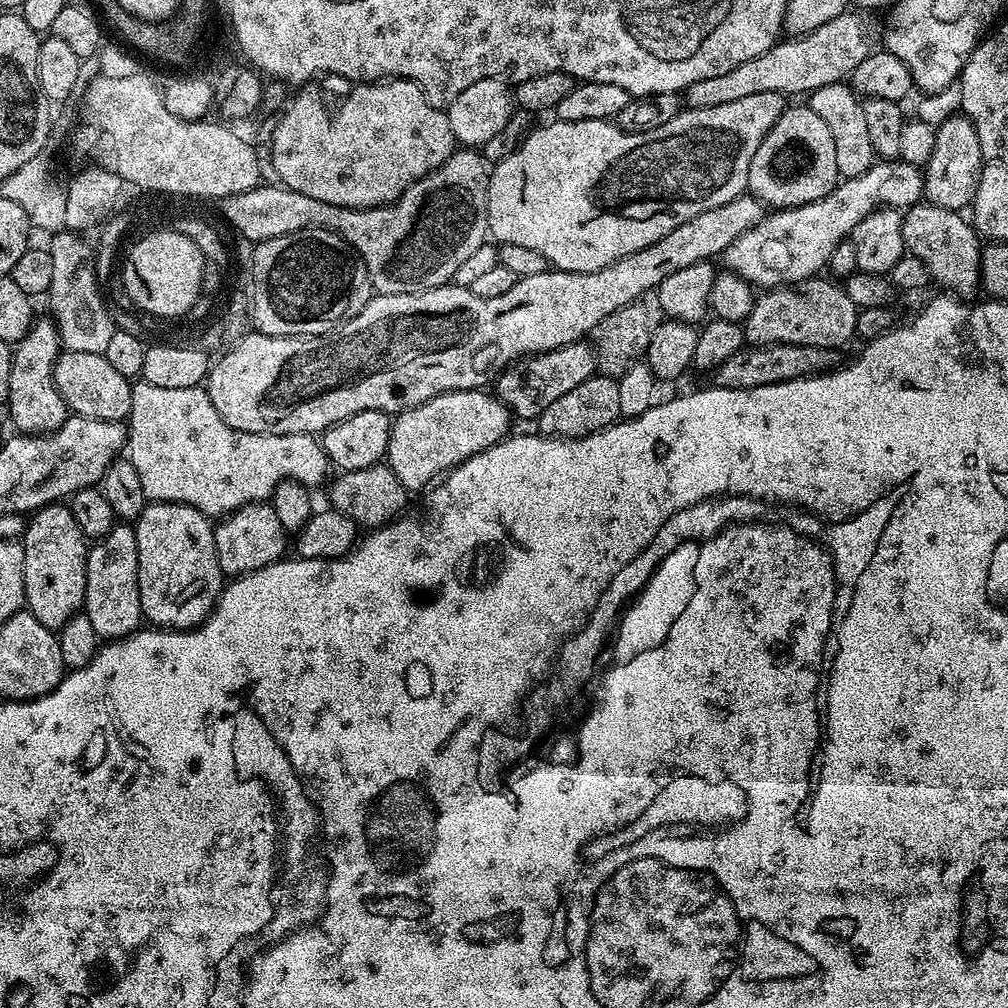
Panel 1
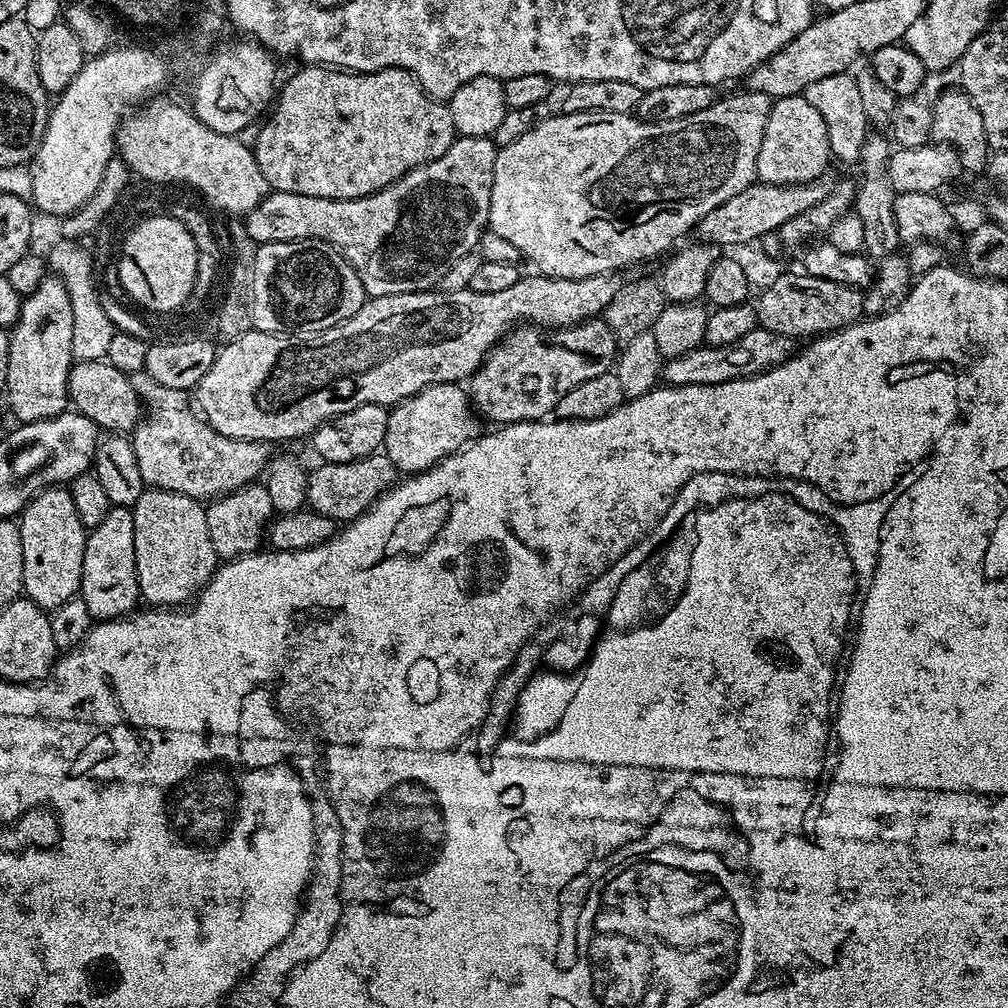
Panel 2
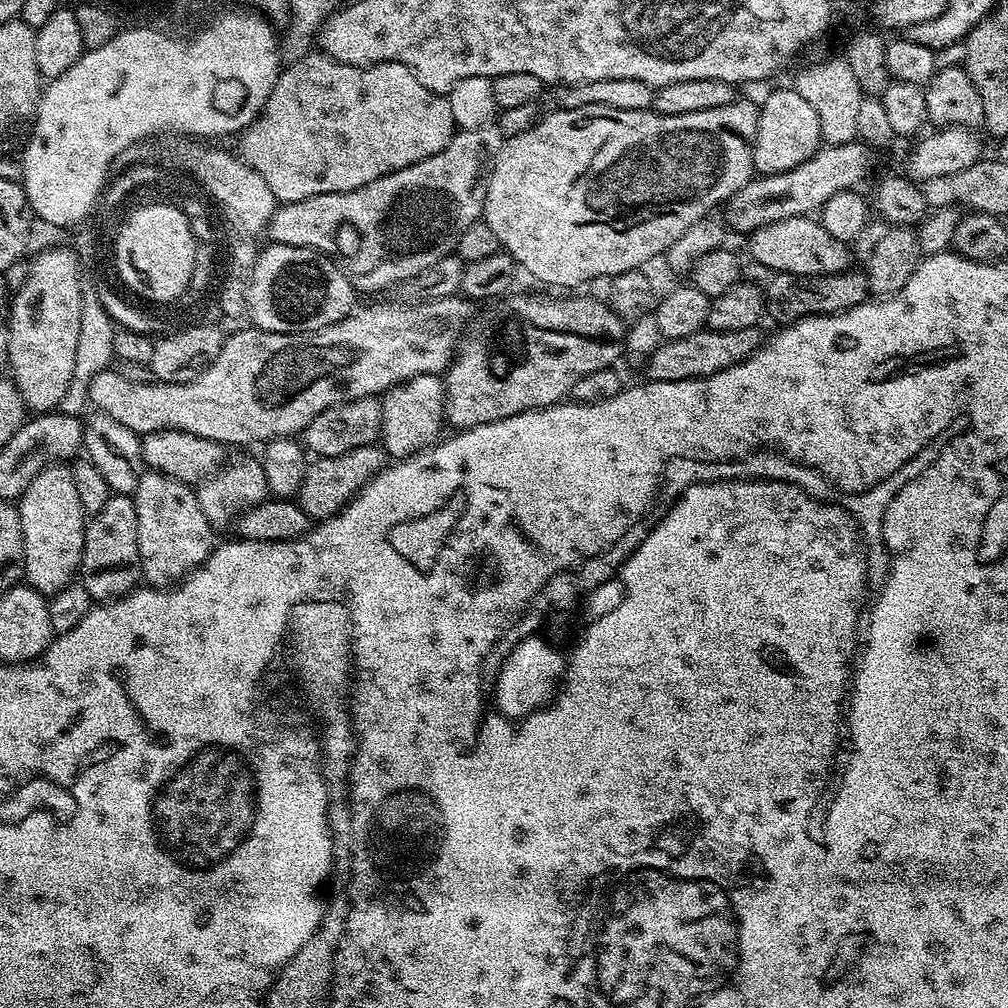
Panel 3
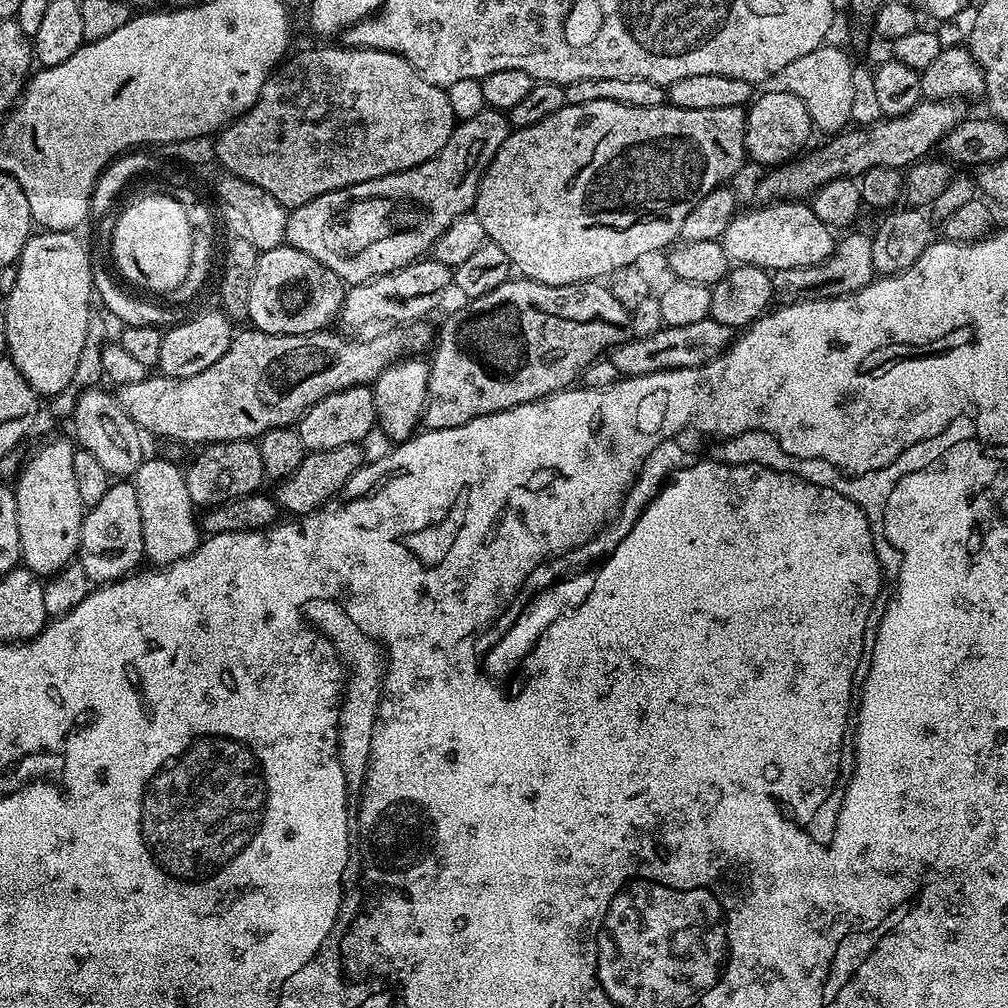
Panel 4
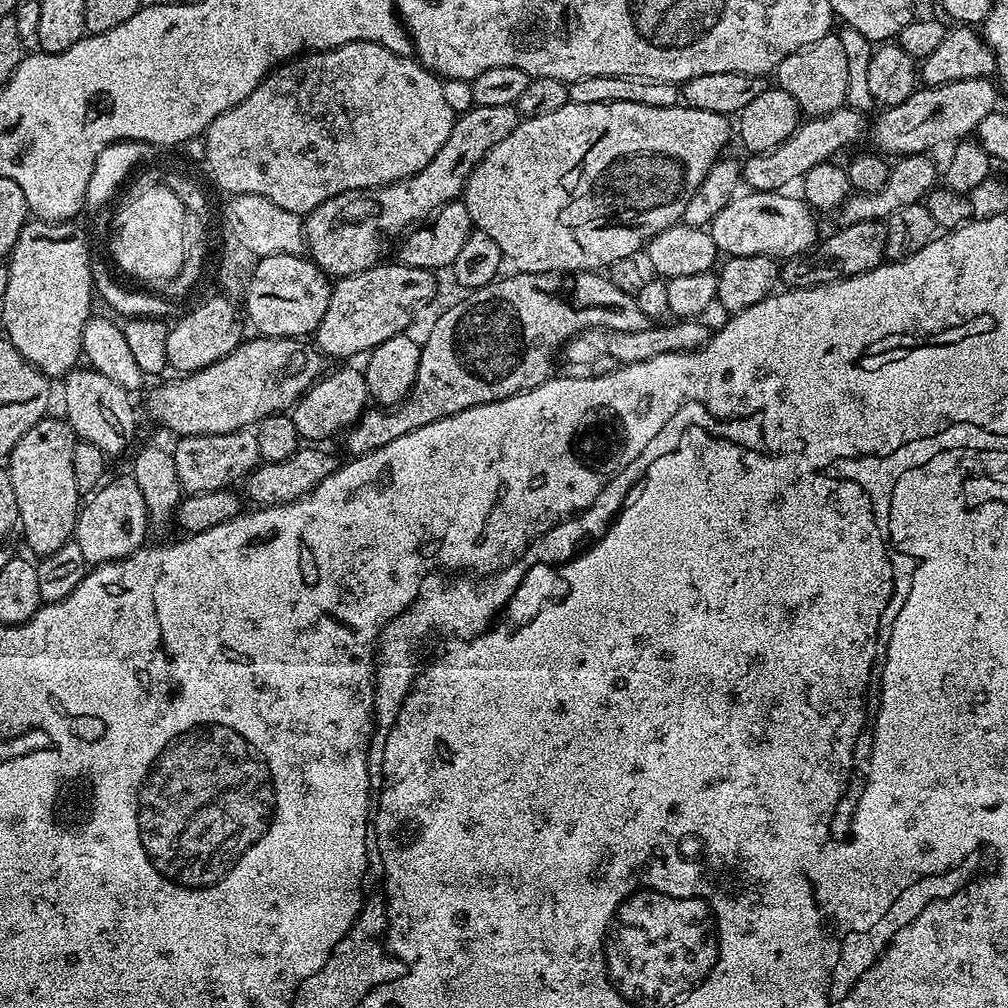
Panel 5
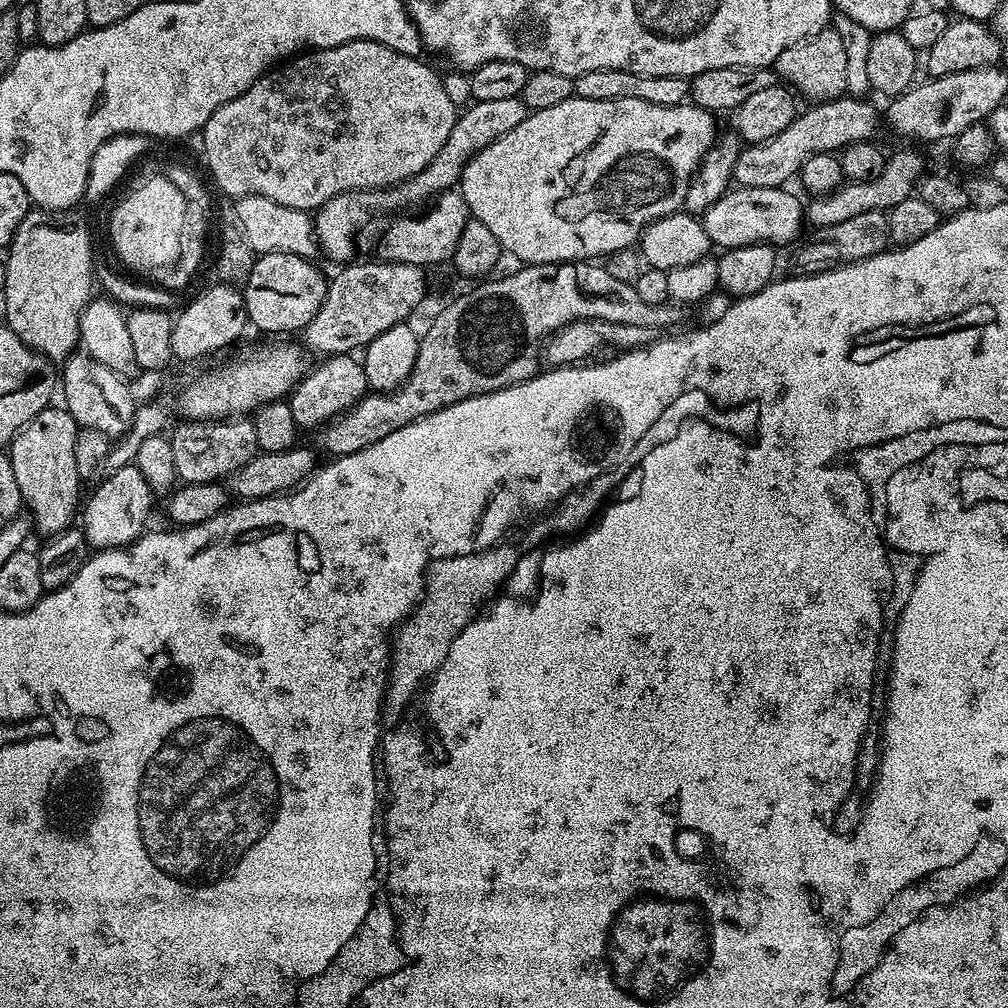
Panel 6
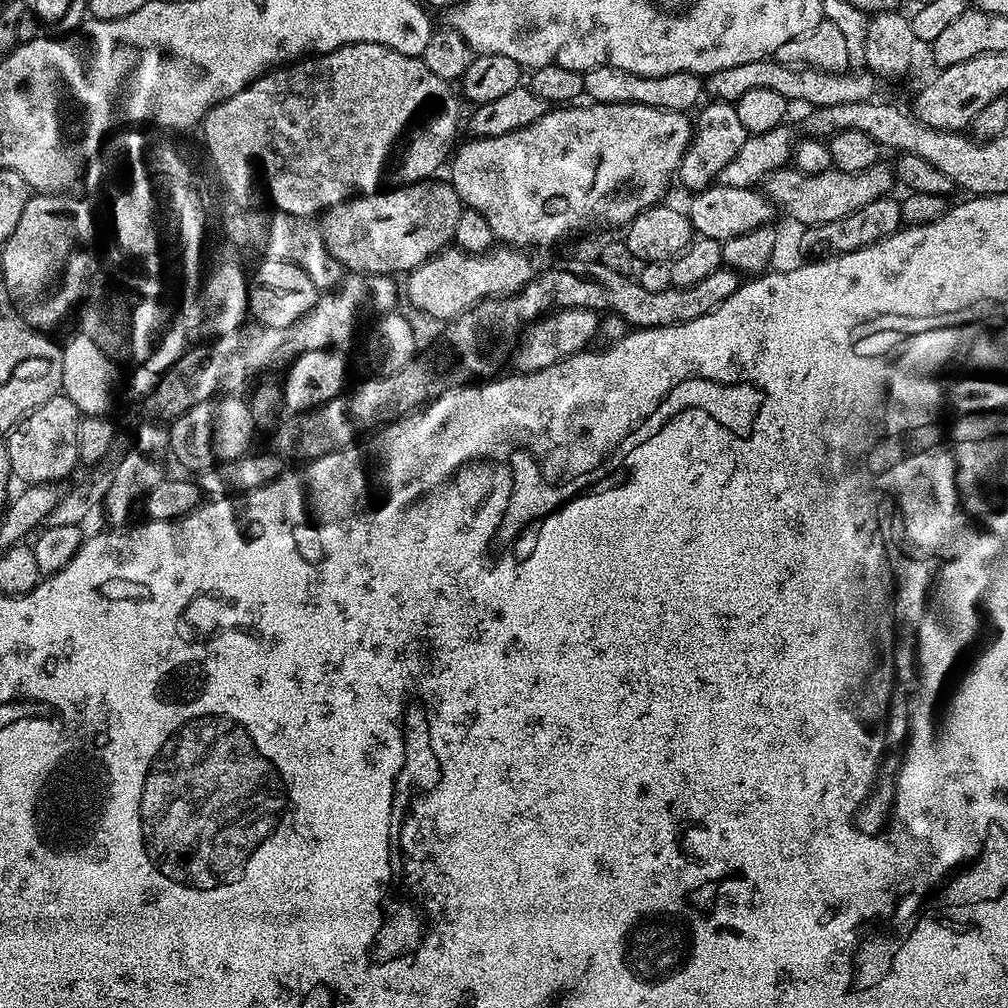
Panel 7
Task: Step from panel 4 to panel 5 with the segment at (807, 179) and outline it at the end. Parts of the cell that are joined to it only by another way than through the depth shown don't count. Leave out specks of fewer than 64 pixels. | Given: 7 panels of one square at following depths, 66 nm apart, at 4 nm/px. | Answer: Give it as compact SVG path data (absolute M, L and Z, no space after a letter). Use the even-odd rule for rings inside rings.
M988 78L920 86L914 94L910 94L910 98L906 98L906 102L893 108L884 108L881 116L871 121L866 136L872 139L871 147L888 158L928 154L933 151L931 148L940 148L948 143L951 145L971 137L982 118L997 111L996 96L997 85Z

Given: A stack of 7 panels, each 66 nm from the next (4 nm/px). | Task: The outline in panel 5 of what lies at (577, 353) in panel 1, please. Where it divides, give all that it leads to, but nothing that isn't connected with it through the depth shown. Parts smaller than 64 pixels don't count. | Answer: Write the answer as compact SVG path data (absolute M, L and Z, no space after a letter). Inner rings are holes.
M593 270L590 272L569 272L567 274L561 274L559 272L521 272L517 271L516 276L508 276L505 275L503 278L497 278L492 281L491 284L487 284L486 286L482 286L481 288L477 288L475 290L469 291L467 293L468 296L465 300L460 300L457 304L452 304L448 309L445 310L444 313L441 314L440 317L437 318L436 321L432 324L432 329L428 332L428 337L425 340L422 340L422 347L420 350L420 361L418 362L418 370L416 371L416 385L408 391L408 396L406 399L402 401L402 403L395 406L372 406L369 407L360 417L357 418L356 423L352 425L351 428L348 429L347 432L343 433L342 441L344 440L344 448L349 453L347 454L349 457L355 458L357 456L365 456L367 452L373 452L374 450L378 450L382 446L386 446L390 442L394 442L394 438L402 438L402 434L406 434L407 432L413 432L414 430L418 430L422 426L430 426L430 422L438 422L442 418L450 418L454 414L458 414L462 410L470 410L474 406L482 406L483 404L489 404L490 402L498 402L499 400L505 400L506 398L510 398L514 394L518 394L519 392L525 392L526 390L530 390L534 386L538 386L539 384L544 384L547 380L551 380L554 375L554 369L552 369L552 363L555 362L556 356L558 360L558 353L563 349L564 345L568 343L568 340L572 336L577 336L579 332L584 332L587 328L609 328L610 330L626 330L627 332L633 332L634 330L646 330L650 326L650 317L647 316L642 310L638 310L638 302L636 301L635 295L630 292L623 292L622 290L618 290L618 286L614 286L614 282L610 282L608 280L607 275L601 274L599 271Z

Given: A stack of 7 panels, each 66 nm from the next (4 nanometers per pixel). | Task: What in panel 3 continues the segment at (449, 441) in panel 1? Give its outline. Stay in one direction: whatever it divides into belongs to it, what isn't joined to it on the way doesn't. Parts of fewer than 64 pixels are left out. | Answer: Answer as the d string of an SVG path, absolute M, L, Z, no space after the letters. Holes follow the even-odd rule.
M422 374L410 378L404 384L395 384L384 393L380 400L382 406L382 426L380 440L389 457L403 458L412 456L423 448L431 448L441 439L440 427L445 427L444 381L440 376Z

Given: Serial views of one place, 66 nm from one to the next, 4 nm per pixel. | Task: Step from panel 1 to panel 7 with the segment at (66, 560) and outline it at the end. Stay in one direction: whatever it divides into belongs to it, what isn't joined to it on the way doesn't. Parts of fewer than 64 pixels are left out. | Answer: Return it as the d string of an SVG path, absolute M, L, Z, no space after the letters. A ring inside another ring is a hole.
M63 394L51 396L42 406L28 413L11 432L6 443L10 454L12 475L25 485L55 484L78 468L78 422L81 413Z

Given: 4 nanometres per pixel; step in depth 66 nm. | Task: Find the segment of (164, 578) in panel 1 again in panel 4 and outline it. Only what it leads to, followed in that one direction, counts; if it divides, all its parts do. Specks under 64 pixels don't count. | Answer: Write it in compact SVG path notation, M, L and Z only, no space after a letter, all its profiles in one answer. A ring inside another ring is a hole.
M162 457L145 458L138 466L131 484L138 494L138 511L142 514L142 542L144 555L153 565L163 566L192 553L202 539L198 523L198 508L186 490L185 469ZM197 512L197 514L196 514Z

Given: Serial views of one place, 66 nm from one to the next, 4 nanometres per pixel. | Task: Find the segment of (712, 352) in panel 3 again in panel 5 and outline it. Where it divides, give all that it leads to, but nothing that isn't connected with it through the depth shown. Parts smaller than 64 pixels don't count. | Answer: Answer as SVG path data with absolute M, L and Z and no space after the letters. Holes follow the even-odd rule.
M684 318L679 322L672 322L669 328L656 328L649 326L646 330L610 330L609 328L587 328L584 332L579 332L577 336L572 336L562 349L562 356L572 364L586 366L594 362L594 358L609 356L614 358L617 365L633 364L634 362L646 362L646 358L654 358L658 354L667 352L691 352L697 348L704 347L710 339L710 328L700 324L699 319Z

